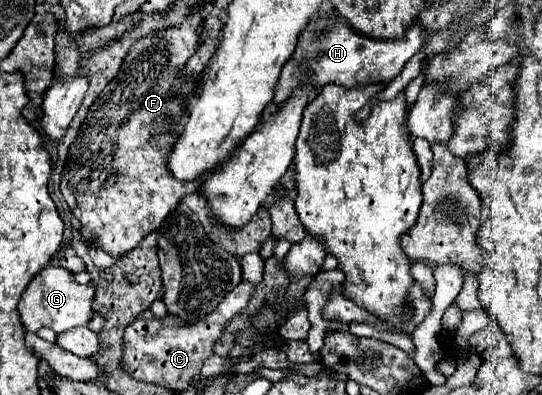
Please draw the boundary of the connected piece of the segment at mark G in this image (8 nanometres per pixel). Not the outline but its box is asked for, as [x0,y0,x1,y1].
[19,267,95,333]

